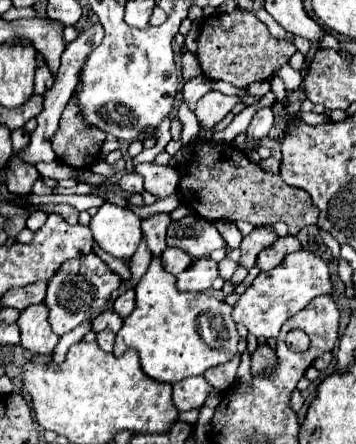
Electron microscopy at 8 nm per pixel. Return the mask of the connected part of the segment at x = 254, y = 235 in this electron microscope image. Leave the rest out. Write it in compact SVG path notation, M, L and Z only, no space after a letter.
M258 226L258 228L254 228L248 236L242 238L242 244L240 244L240 250L242 250L240 264L244 264L246 268L254 268L258 254L264 248L272 246L276 240L278 240L278 234L274 232L272 226Z

